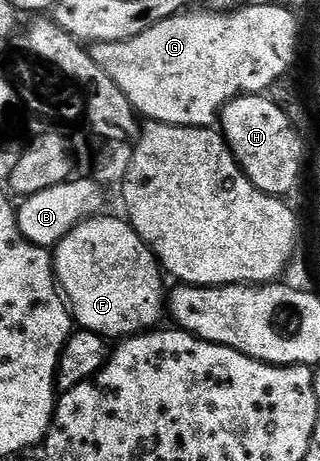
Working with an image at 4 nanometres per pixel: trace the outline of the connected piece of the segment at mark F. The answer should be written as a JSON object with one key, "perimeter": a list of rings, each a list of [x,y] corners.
{"perimeter":[[[95,214],[82,221],[67,236],[59,241],[52,252],[52,259],[54,262],[54,275],[58,281],[58,287],[72,313],[72,319],[79,329],[95,332],[96,335],[109,338],[111,336],[114,342],[121,341],[128,336],[140,336],[143,332],[149,332],[157,329],[158,324],[164,320],[164,313],[167,311],[168,296],[164,291],[162,292],[162,280],[164,281],[164,272],[160,267],[157,258],[154,256],[154,251],[144,243],[142,239],[136,234],[134,227],[130,225],[125,219],[117,220],[114,216],[106,216],[107,214]]]}

